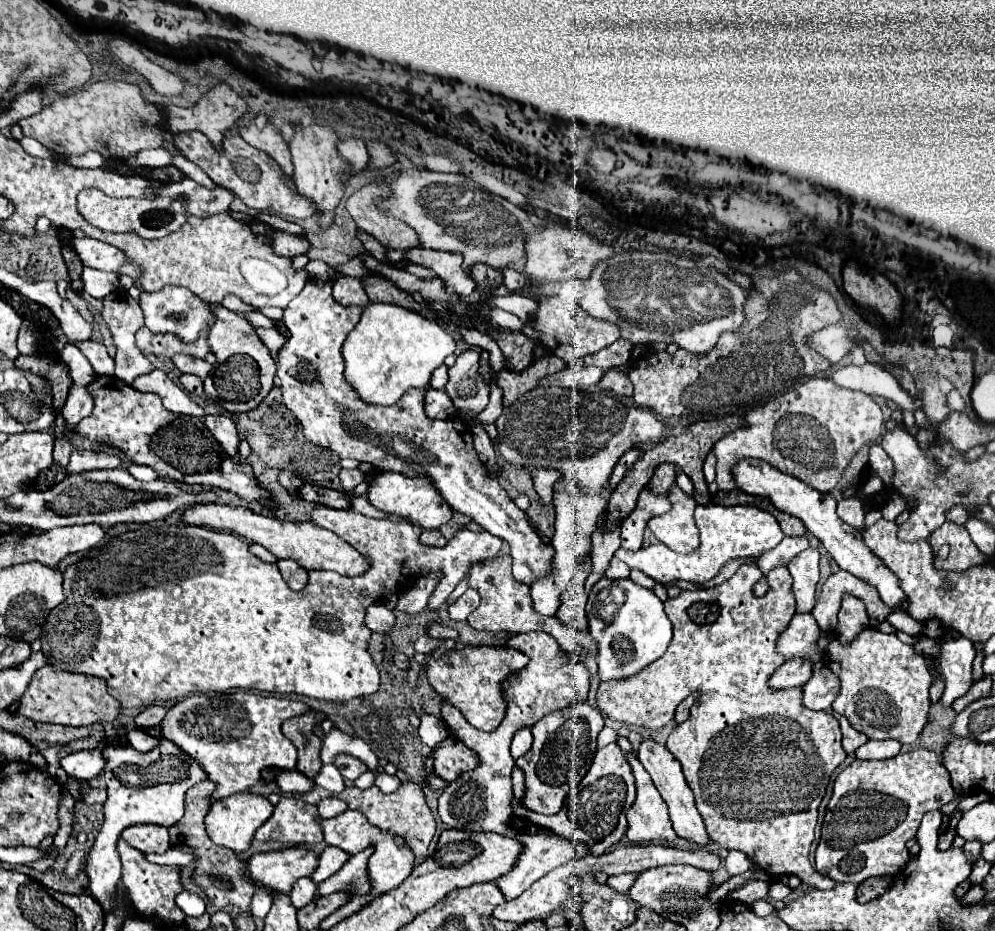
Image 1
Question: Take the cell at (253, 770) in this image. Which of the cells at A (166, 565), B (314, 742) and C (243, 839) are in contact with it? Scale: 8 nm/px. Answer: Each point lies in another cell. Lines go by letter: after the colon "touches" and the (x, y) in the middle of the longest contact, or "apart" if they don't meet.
A: touches (213, 693)
B: touches (284, 733)
C: touches (229, 796)

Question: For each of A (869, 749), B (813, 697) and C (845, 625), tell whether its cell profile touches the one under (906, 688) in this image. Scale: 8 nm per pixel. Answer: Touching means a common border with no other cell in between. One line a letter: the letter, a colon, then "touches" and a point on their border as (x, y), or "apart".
A: touches (886, 739)
B: touches (837, 679)
C: touches (853, 640)

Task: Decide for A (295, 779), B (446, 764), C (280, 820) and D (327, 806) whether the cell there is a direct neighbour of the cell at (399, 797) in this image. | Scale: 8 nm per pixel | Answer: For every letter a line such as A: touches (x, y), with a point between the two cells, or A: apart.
A: touches (305, 792)
B: apart
C: touches (304, 801)
D: touches (336, 798)

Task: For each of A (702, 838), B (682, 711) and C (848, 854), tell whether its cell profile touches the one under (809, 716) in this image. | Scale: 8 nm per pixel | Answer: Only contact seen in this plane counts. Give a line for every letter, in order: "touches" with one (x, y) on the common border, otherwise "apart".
A: touches (690, 789)
B: touches (690, 707)
C: touches (823, 874)

